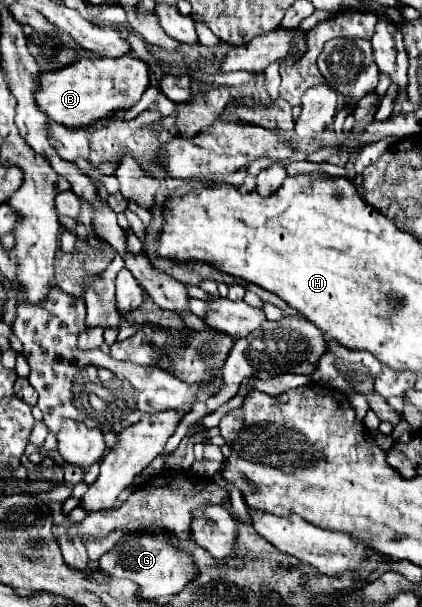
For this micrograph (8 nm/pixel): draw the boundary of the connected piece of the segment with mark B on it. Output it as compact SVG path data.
M123 55L119 59L79 59L61 69L39 73L35 85L37 89L33 95L37 107L51 121L63 123L63 127L79 129L91 125L95 119L111 115L117 109L133 107L149 85L149 67L145 61L131 55Z

